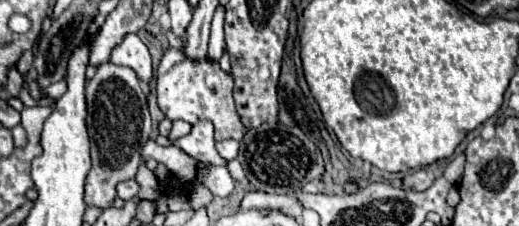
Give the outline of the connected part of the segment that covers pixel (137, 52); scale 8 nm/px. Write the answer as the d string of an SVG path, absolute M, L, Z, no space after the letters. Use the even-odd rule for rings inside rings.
M128 33L124 35L124 39L114 47L110 61L114 65L126 65L132 67L136 71L136 75L142 81L150 81L152 79L152 61L150 61L150 53L146 49L146 45L138 39L136 33Z

